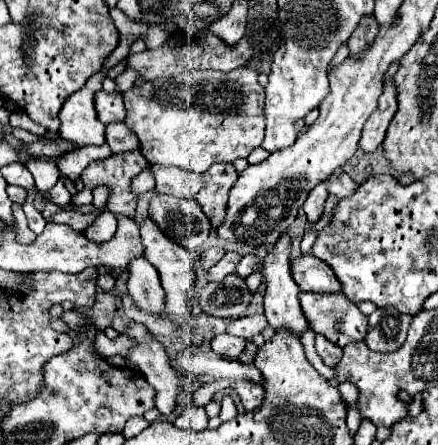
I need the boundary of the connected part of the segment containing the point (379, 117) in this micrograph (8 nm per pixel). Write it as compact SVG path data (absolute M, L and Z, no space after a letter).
M386 82L384 84L384 92L378 100L378 108L374 110L374 114L368 118L368 122L364 124L362 130L362 138L360 138L360 148L370 156L376 152L376 148L384 142L388 124L392 120L396 112L396 88L394 82Z

